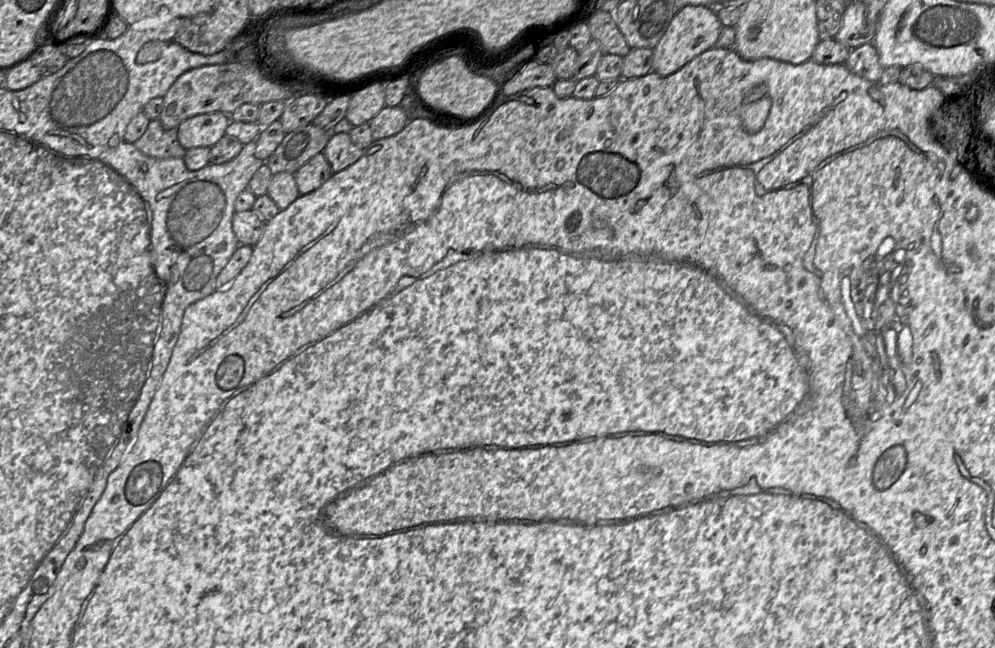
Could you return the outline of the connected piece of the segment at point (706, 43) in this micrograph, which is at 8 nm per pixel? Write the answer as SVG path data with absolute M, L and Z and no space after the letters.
M684 6L675 13L665 33L652 49L652 70L661 76L673 74L699 54L713 48L722 28L717 12L704 6Z

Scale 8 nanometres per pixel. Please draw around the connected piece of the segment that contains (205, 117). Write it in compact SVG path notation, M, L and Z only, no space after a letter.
M212 112L199 114L184 120L177 127L179 144L185 149L211 148L224 135L229 126L231 114Z

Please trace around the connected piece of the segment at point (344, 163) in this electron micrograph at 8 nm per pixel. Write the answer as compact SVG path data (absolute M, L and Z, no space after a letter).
M338 133L331 135L322 153L336 173L354 164L362 156L363 149L351 141L349 133Z

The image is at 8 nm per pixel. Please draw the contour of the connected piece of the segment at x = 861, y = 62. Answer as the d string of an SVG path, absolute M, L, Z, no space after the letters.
M873 42L852 50L844 64L851 73L870 82L878 82L885 69Z

